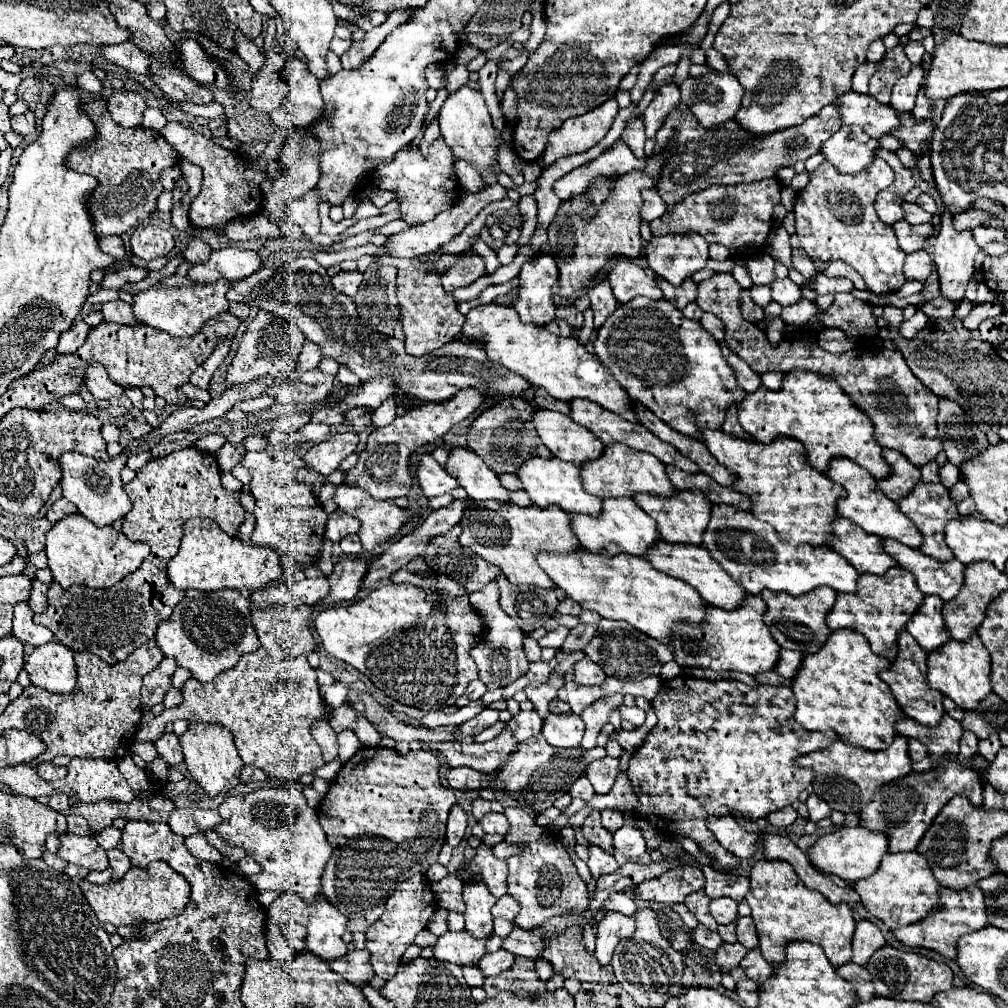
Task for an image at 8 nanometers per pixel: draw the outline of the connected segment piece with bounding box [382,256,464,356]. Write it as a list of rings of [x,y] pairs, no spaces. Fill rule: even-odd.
[[[384,256],[384,264],[394,264],[398,268],[398,300],[400,300],[400,322],[406,334],[404,346],[410,356],[424,356],[432,350],[444,346],[446,342],[454,340],[454,336],[462,330],[464,316],[456,310],[456,304],[452,300],[452,294],[446,294],[440,286],[440,274],[458,260],[458,256],[440,256],[436,262],[422,260],[422,258],[392,258]],[[432,266],[440,268],[440,274],[430,274],[428,270]]]

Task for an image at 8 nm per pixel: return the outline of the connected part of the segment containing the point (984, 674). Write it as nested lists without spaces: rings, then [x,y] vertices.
[[[978,636],[968,642],[950,640],[942,650],[928,654],[928,684],[954,700],[962,710],[976,710],[978,704],[990,696],[990,654]]]

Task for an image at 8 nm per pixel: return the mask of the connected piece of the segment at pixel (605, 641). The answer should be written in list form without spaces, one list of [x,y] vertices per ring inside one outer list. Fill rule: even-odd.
[[[600,620],[596,636],[588,642],[584,648],[586,656],[596,662],[606,676],[618,678],[622,682],[640,682],[648,676],[658,676],[662,664],[674,660],[674,654],[668,646],[656,642],[654,638],[638,632],[626,622],[614,622],[614,620]]]

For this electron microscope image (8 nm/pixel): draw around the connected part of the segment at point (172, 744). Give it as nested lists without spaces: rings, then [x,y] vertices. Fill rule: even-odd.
[[[164,734],[160,740],[154,742],[156,750],[158,750],[158,756],[168,764],[168,766],[178,766],[182,764],[182,748],[180,748],[180,742],[174,734]]]

